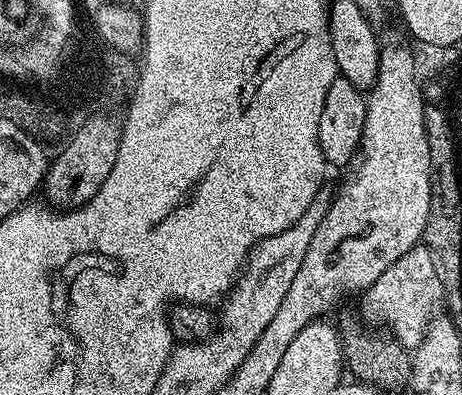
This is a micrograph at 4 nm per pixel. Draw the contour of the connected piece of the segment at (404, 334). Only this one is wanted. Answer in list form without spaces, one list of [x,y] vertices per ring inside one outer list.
[[[418,244],[408,250],[395,264],[372,283],[364,295],[362,316],[366,322],[389,330],[408,351],[415,351],[426,331],[444,310],[445,290],[428,247]]]

